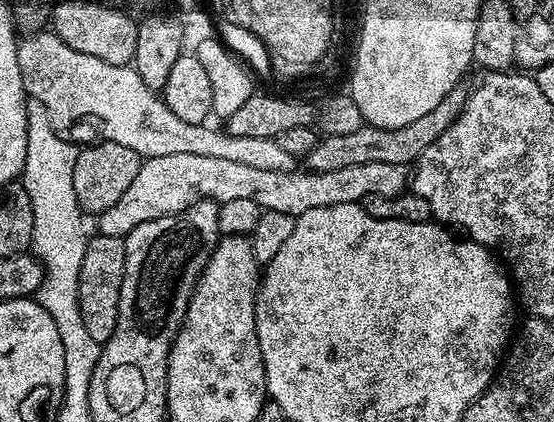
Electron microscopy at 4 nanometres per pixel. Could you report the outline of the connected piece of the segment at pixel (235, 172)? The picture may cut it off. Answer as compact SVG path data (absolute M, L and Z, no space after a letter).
M158 155L146 157L141 160L140 170L134 178L134 183L114 203L114 207L108 208L99 214L99 232L106 235L125 238L134 227L142 227L142 223L169 217L175 213L186 211L199 201L222 202L230 199L251 199L258 203L261 210L286 211L286 215L301 217L306 211L314 211L314 207L332 207L334 203L362 203L366 195L398 195L406 189L406 169L398 163L358 163L354 167L338 167L338 171L261 171L255 167L249 167L242 163L233 163L227 159L213 159L210 155Z

